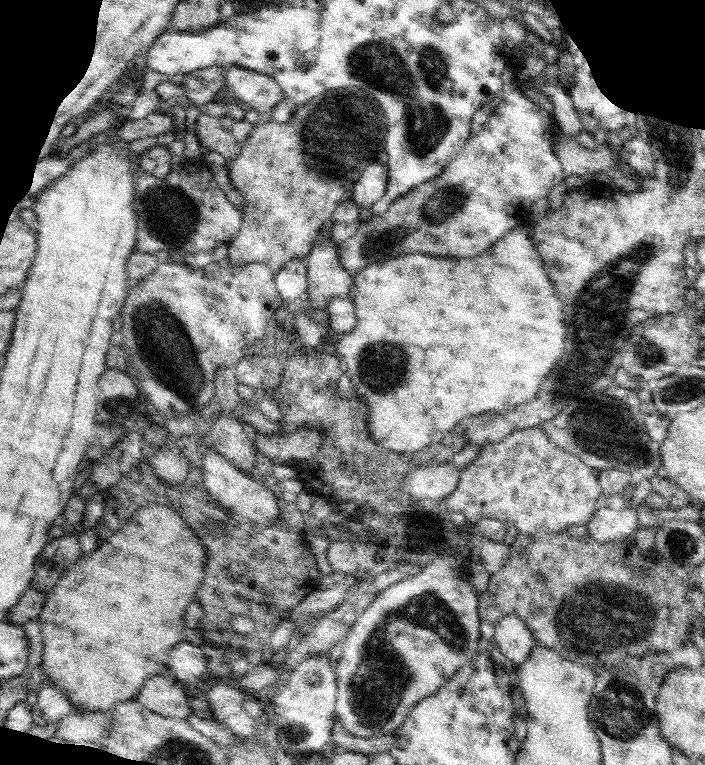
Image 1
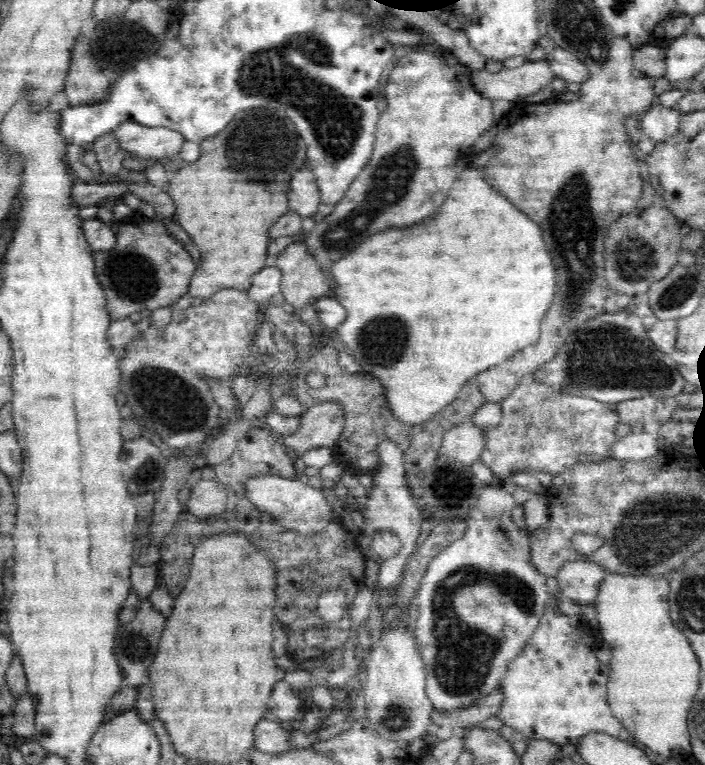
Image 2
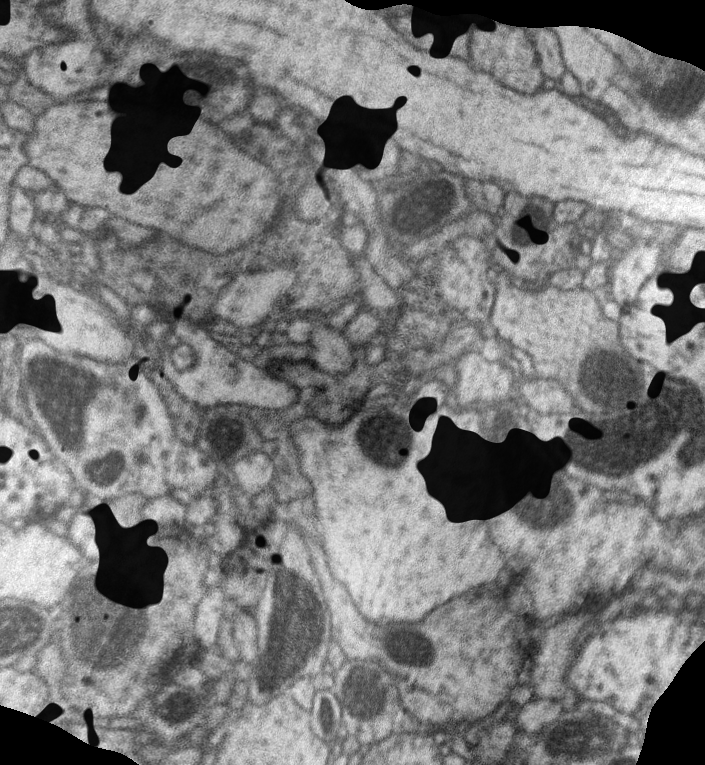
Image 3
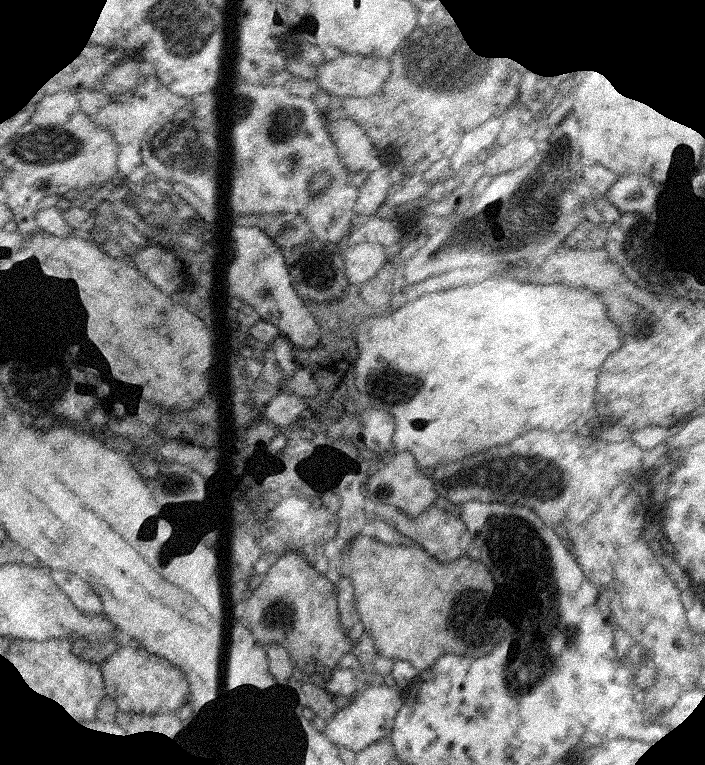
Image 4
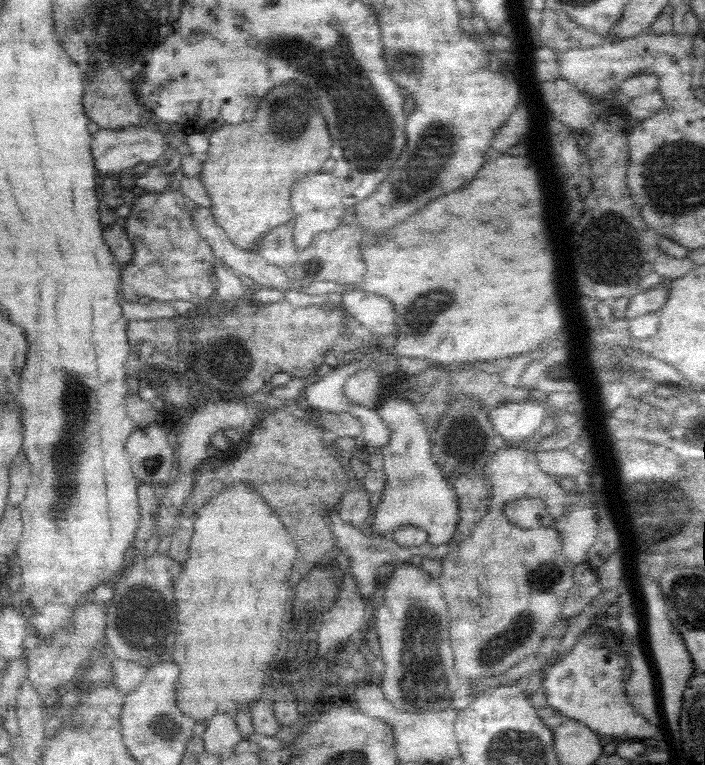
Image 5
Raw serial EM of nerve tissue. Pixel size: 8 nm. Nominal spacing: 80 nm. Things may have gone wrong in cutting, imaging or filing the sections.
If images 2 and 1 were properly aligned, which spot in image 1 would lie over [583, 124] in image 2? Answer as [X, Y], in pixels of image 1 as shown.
[646, 222]

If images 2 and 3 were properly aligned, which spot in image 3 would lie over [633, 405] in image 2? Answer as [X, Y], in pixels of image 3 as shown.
[247, 635]

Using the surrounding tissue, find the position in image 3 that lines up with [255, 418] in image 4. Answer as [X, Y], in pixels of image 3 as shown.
[359, 307]

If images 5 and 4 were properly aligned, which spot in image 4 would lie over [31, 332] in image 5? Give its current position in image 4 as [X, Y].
[196, 668]

